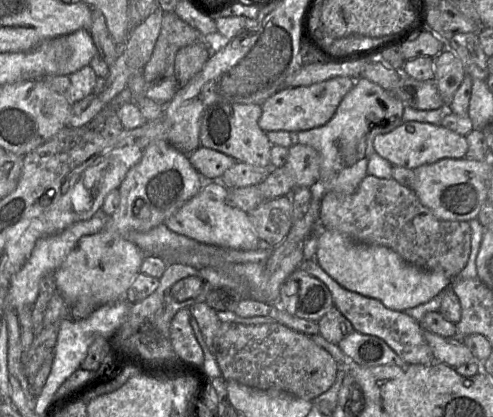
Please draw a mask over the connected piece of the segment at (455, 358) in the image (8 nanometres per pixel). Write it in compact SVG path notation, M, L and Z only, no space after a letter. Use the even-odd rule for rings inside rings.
M423 329L423 336L432 350L435 362L447 364L453 368L475 360L472 352L459 337L445 338Z

